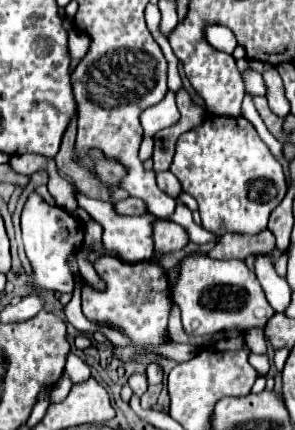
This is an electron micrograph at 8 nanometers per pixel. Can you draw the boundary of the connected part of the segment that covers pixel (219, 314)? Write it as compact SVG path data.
M190 256L182 260L182 270L178 276L176 286L172 288L172 300L182 310L182 324L188 336L206 336L224 332L228 328L240 328L248 330L252 326L264 326L270 316L274 316L272 306L264 298L264 290L256 278L256 274L240 260L212 260L208 256Z

